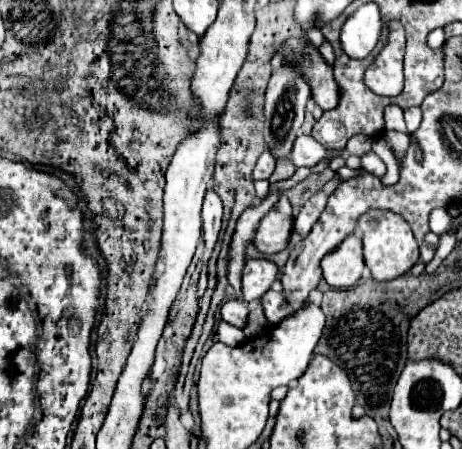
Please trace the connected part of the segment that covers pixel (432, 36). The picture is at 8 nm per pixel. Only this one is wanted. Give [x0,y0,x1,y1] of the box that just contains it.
[427,28,445,49]

